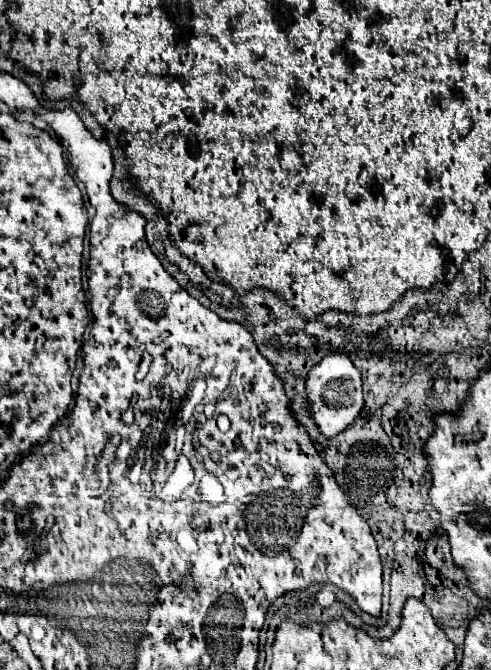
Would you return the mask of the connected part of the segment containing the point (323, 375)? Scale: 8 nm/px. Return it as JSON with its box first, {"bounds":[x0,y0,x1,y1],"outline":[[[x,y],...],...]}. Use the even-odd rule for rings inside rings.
{"bounds":[306,353,364,437],"outline":[[[330,353],[326,355],[308,375],[306,381],[306,391],[308,391],[308,401],[312,405],[312,419],[320,427],[322,435],[334,437],[336,433],[344,431],[352,421],[360,415],[364,407],[362,399],[362,375],[352,363],[348,353]]]}

